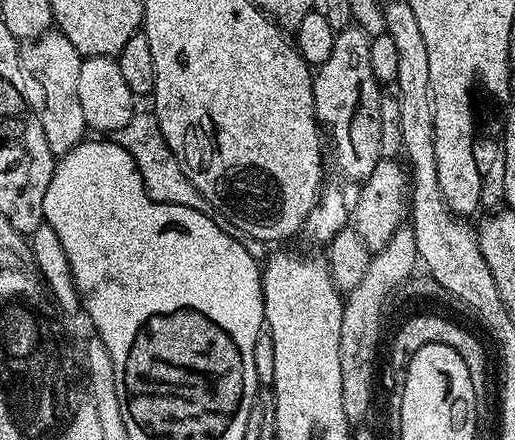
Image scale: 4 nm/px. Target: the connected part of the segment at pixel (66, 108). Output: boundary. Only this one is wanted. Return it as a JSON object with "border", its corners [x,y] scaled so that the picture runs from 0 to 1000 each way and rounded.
{"border":[[[115,70],[87,73],[64,93],[70,93],[64,102],[54,102],[49,111],[45,105],[43,111],[39,200],[62,245],[62,259],[74,280],[82,280],[103,350],[122,352],[142,332],[153,330],[167,302],[159,239],[151,234],[151,161],[159,132],[136,89],[128,89]]]}

